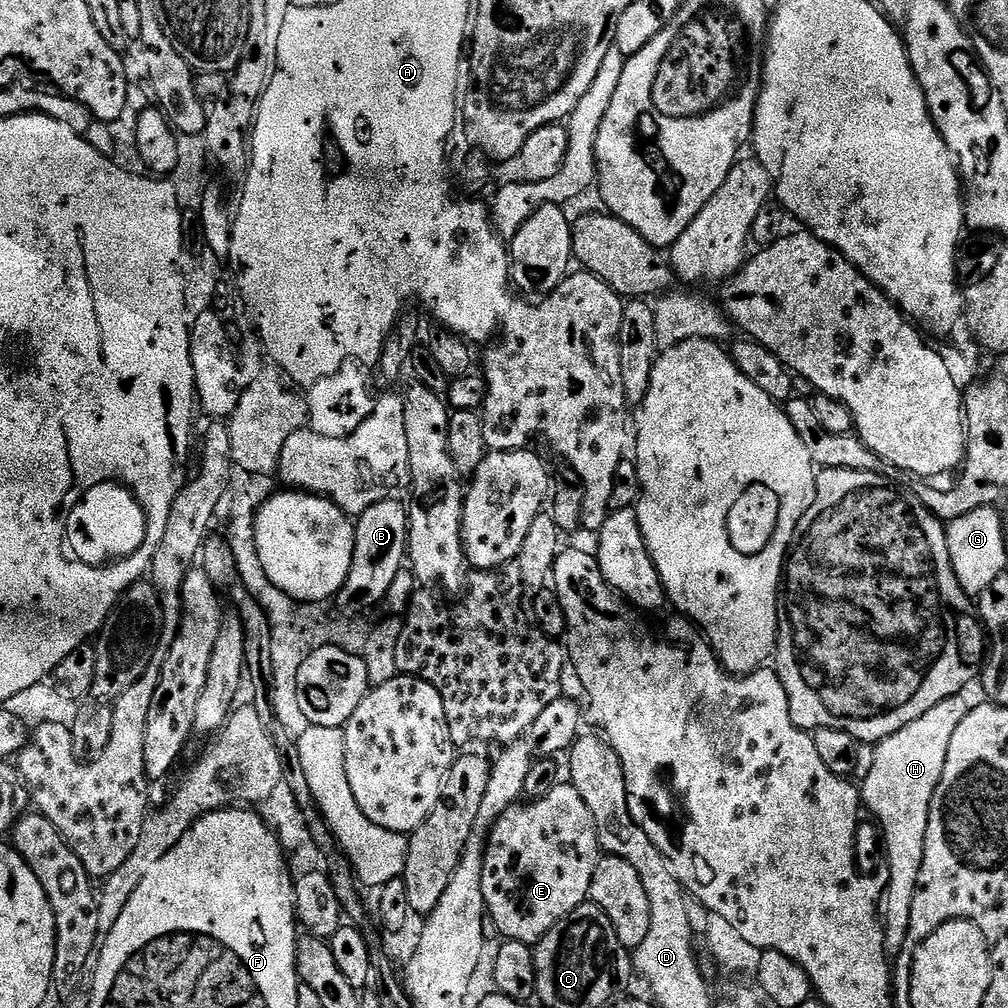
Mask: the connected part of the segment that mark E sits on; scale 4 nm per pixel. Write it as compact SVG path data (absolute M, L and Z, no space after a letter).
M570 782L557 783L548 794L538 800L513 804L511 808L507 808L500 815L498 822L492 825L484 846L484 865L482 866L482 874L480 875L480 885L482 886L484 906L487 915L490 917L491 927L493 924L501 932L499 935L504 940L517 940L529 946L535 945L559 920L566 918L580 904L585 903L589 899L592 891L594 870L596 869L596 863L600 859L602 859L602 849L600 847L596 823L594 822L594 814L590 814L586 802L582 802L582 794L578 794L578 790Z

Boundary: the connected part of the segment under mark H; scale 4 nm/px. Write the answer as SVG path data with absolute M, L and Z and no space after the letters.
M963 695L951 696L934 710L926 710L922 718L910 722L893 736L879 741L872 756L869 770L860 793L863 805L876 816L884 834L886 866L889 883L884 898L880 900L880 916L884 929L885 951L900 952L909 933L910 910L916 892L917 876L921 870L926 826L929 822L929 806L934 790L942 778L946 766L946 754L950 750L950 738L962 718L966 718L970 704Z

